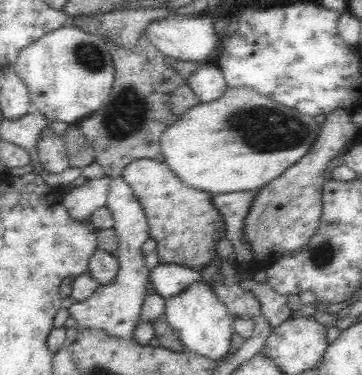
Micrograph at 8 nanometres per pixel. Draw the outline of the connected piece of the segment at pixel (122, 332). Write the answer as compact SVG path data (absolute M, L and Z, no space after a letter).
M119 176L112 178L106 208L114 219L114 229L119 237L116 259L118 271L107 285L99 285L97 290L83 302L75 302L69 308L70 317L75 319L78 330L102 330L109 338L132 340L141 322L141 306L147 298L147 278L149 267L143 253L143 242L151 238L148 218L140 206L132 188Z

